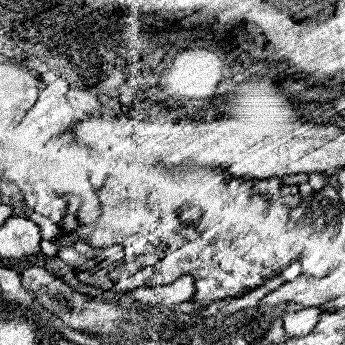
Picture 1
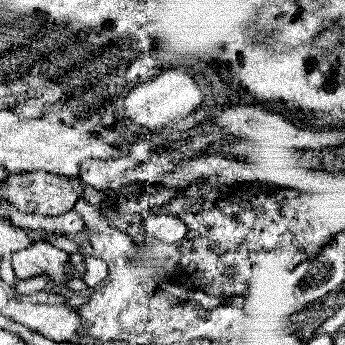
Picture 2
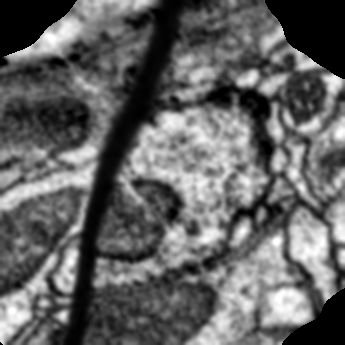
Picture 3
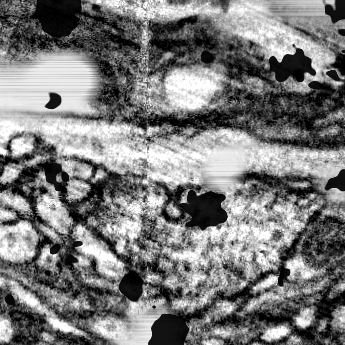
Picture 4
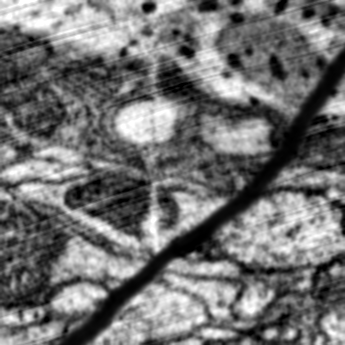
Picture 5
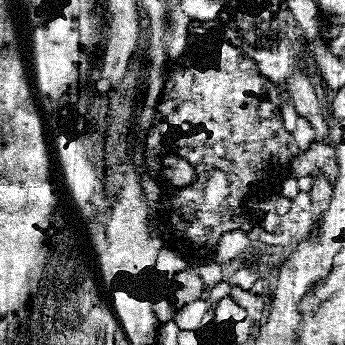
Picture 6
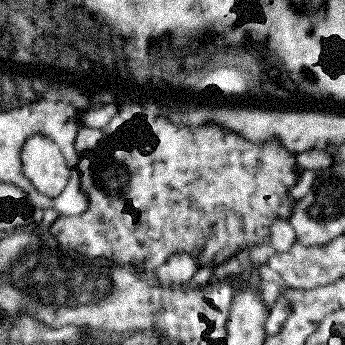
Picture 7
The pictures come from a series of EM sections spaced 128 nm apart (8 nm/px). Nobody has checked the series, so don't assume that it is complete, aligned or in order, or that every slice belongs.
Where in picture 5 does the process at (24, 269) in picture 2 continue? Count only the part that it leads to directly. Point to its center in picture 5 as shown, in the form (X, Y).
(75, 299)

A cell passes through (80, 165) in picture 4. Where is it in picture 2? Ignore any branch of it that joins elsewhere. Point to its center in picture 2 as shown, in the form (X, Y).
(94, 220)

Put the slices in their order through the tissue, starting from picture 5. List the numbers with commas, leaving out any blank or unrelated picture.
5, 2, 6, 4, 1, 7, 3

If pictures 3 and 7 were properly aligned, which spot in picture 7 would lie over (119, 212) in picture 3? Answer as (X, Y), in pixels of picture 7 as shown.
(122, 173)

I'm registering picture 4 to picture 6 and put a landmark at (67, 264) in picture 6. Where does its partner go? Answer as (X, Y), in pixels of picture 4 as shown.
(68, 44)

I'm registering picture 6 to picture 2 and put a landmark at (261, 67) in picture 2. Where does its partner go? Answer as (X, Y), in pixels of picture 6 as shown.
(51, 86)

